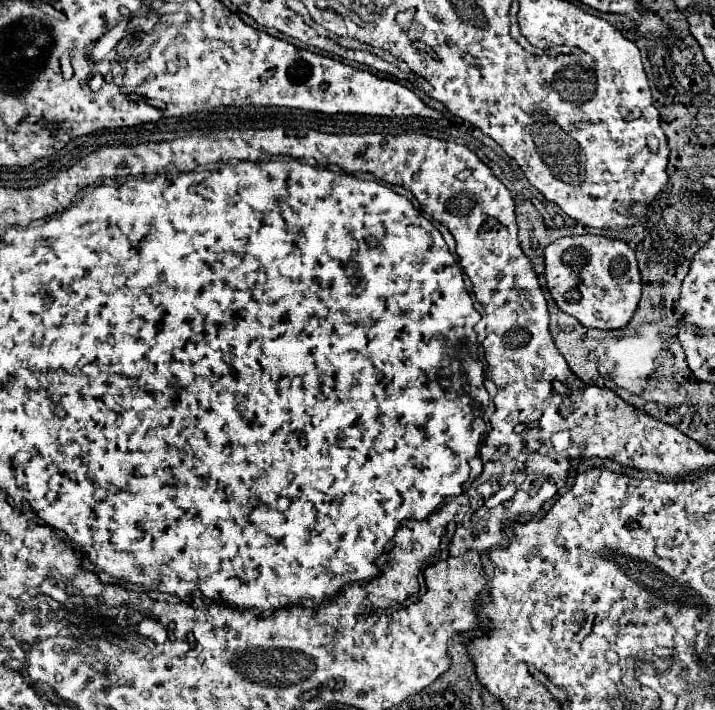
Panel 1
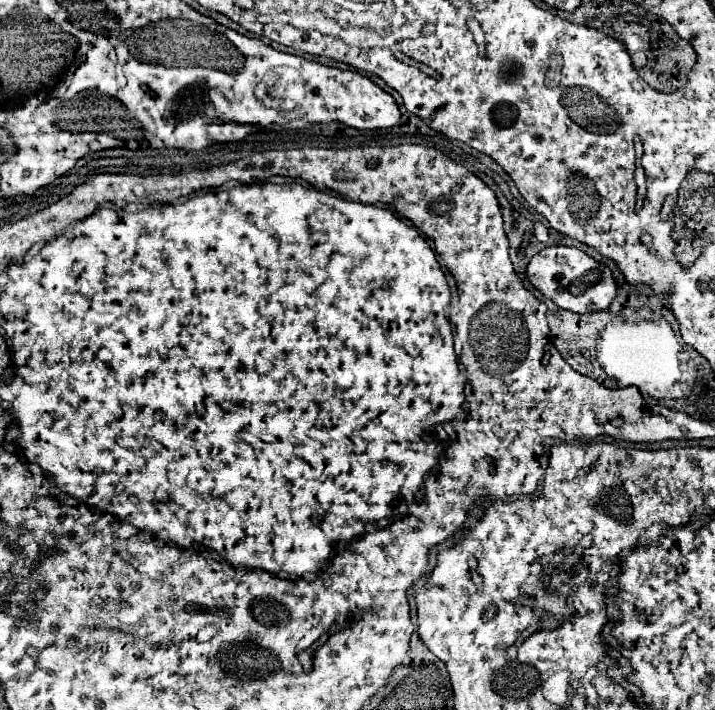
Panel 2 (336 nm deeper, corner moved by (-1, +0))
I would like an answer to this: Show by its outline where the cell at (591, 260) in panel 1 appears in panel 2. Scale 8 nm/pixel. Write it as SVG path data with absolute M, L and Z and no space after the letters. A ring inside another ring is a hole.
M552 245L542 249L538 255L530 259L526 273L530 283L538 291L542 291L544 297L554 301L560 309L568 309L574 313L604 311L610 307L618 291L612 271L606 265L598 263L594 257L586 255L584 251L566 245Z

